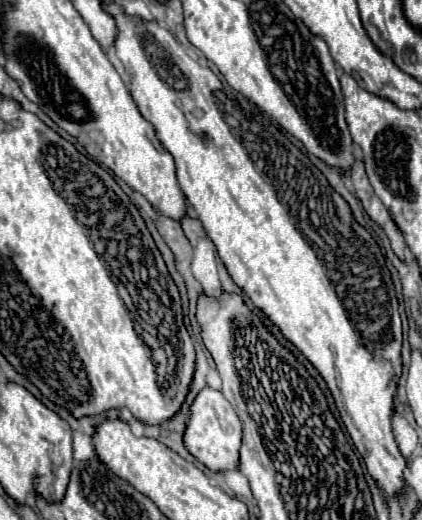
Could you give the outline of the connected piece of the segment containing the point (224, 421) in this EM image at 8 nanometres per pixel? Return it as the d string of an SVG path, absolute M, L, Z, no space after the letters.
M203 387L195 401L189 407L189 419L183 433L183 445L187 451L211 471L237 469L239 467L239 445L241 445L241 425L237 413L231 409L231 403L223 397L221 391Z

